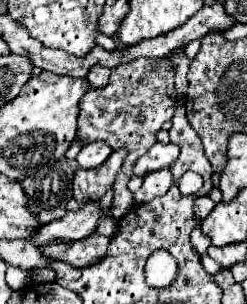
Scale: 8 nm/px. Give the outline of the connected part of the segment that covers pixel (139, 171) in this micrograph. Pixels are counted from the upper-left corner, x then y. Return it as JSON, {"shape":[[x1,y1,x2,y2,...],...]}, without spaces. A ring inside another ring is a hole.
{"shape":[[156,142,154,148,148,150,148,154,144,154,142,158,136,160,136,164,134,164,134,176,144,178,146,174,156,172,158,168,172,166,178,160,178,154,180,154,180,148,174,146,172,142,170,144]]}

